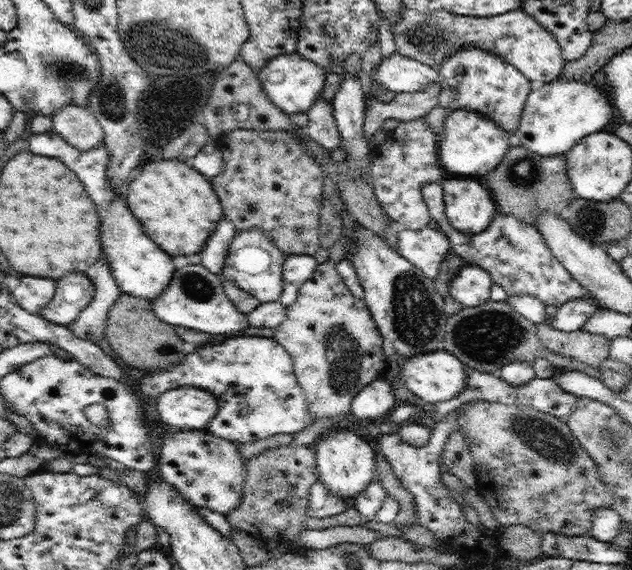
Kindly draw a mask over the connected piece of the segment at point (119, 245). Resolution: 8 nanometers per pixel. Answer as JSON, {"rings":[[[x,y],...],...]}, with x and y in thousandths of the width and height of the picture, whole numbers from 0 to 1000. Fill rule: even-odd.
{"rings":[[[84,226],[65,233],[51,232],[41,246],[46,246],[46,263],[52,270],[93,277],[109,298],[116,298],[125,309],[125,316],[134,323],[144,351],[157,361],[163,453],[166,453],[166,460],[169,460],[169,467],[172,467],[172,474],[176,474],[176,481],[179,481],[179,488],[193,512],[239,526],[253,519],[271,496],[278,474],[272,449],[255,439],[226,407],[223,389],[207,375],[207,368],[201,363],[201,351],[190,347],[188,342],[182,344],[185,337],[172,333],[172,265],[165,249],[144,263],[122,263]]]}

